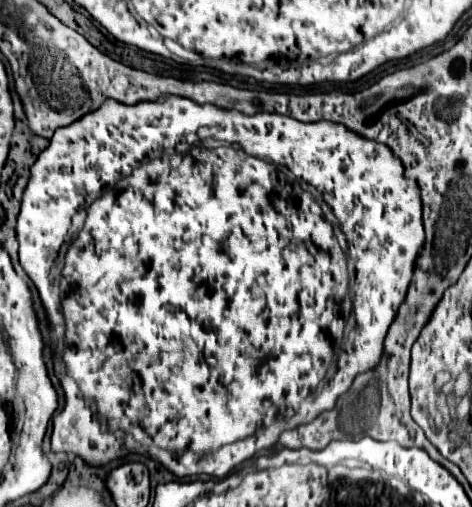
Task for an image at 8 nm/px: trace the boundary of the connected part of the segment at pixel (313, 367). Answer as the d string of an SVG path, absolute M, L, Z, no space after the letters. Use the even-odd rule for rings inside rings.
M164 95L164 99L158 103L144 101L144 103L136 103L132 107L128 107L124 103L116 103L114 99L108 99L108 103L102 103L96 111L84 115L84 119L78 119L76 123L70 123L68 127L60 127L60 131L54 131L50 145L38 155L36 163L32 165L30 181L28 181L23 193L20 215L18 215L18 223L16 223L16 235L18 235L20 265L24 267L26 275L32 279L32 283L36 285L42 305L48 311L48 318L52 327L56 329L54 331L57 331L58 337L63 338L65 323L66 327L80 329L78 331L80 335L66 335L66 339L64 339L66 353L64 353L63 362L66 365L66 373L70 377L66 373L60 375L62 387L66 391L66 405L60 411L60 415L56 415L52 421L52 451L78 455L84 459L86 465L102 467L102 465L108 465L110 461L124 455L122 441L114 435L114 431L120 429L120 431L132 435L134 441L140 445L160 447L160 449L168 451L172 455L172 459L168 459L168 469L174 475L190 477L190 475L206 473L216 479L230 475L242 461L248 461L256 453L276 445L276 439L280 437L282 431L310 423L310 419L316 419L316 415L320 415L322 411L332 409L336 399L350 389L350 385L358 373L370 371L372 367L376 367L376 363L380 363L380 355L384 353L384 335L388 333L388 327L392 325L392 319L396 317L400 303L404 303L408 283L412 281L412 271L416 269L416 255L420 255L420 251L424 247L420 187L418 187L416 179L404 177L404 165L400 163L400 159L394 157L394 153L388 145L372 141L372 139L364 139L362 135L356 135L354 131L348 131L344 125L336 125L332 121L300 123L292 117L276 115L276 113L244 115L244 113L232 111L232 109L198 105L196 101L180 97L180 95ZM204 139L210 139L208 145L216 147L216 151L208 151L208 147L206 149L204 147L190 147L186 153L176 151L176 153L164 153L160 157L148 159L148 153L154 149L174 149L176 143L180 143L180 141L196 145ZM230 143L238 143L250 155L240 155L240 151L236 151L236 147L220 147L220 145L230 145ZM278 165L288 167L288 173L294 179L304 181L310 187L322 191L324 201L328 201L330 207L334 209L340 228L348 239L348 255L356 257L356 291L350 291L350 285L348 285L350 275L346 269L346 263L348 263L346 251L340 247L340 243L332 235L332 231L330 233L326 231L328 227L332 229L332 223L322 221L324 217L319 203L312 200L310 193L307 189L302 188L300 182L294 183L292 191L292 183L288 183L286 173L282 173ZM88 195L92 195L92 197L100 195L100 197L94 199L92 205L88 205L84 227L76 235L76 239L84 239L84 243L88 243L88 263L84 263L84 255L80 255L80 247L84 247L84 243L76 243L76 251L72 251L72 243L68 243L68 239L70 239L68 231L72 231L72 217L78 211L78 207L84 207L84 201ZM64 243L68 243L68 253L64 257L64 267L62 267L64 307L60 307L60 291L58 291L58 285L52 281L50 269L56 263L56 257L58 257L60 247ZM236 277L250 277L250 289L220 289L220 285L236 285ZM378 291L380 291L380 301L378 301L378 297L374 297L374 301L366 299L364 307L362 307L362 315L360 315L362 297L366 297L368 293L378 293ZM350 315L354 315L354 317L360 315L360 317L356 317L358 323L356 323L354 331L348 333L348 337L342 343L342 349L346 355L338 355L336 375L328 381L328 385L324 389L318 389L320 381L324 381L328 367L334 361L334 341L344 337L346 319L350 319Z

